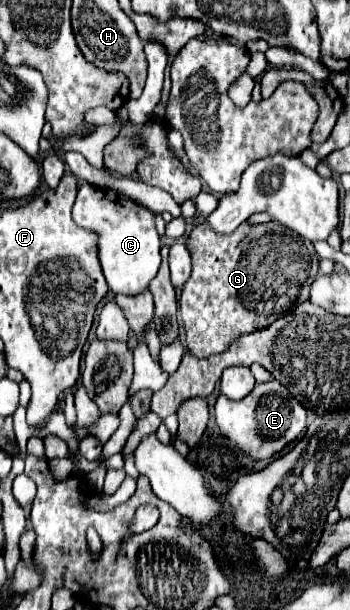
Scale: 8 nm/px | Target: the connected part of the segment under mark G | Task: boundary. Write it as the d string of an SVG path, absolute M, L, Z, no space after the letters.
M277 222L265 224L241 224L235 232L227 236L217 236L207 224L197 224L187 236L187 250L193 258L193 272L185 282L179 298L179 312L185 330L187 348L197 358L209 358L211 354L225 352L233 340L241 334L263 330L279 320L283 314L289 314L299 304L309 298L309 288L319 272L319 256L313 248L313 242L301 238L289 228Z

